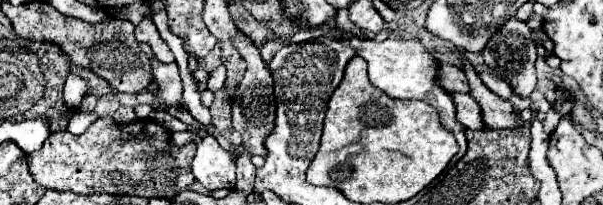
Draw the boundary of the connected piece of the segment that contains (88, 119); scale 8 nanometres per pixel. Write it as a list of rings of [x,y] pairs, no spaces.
[[[76,111],[76,113],[70,117],[68,131],[70,131],[70,133],[82,133],[82,131],[86,131],[86,127],[88,127],[90,123],[92,123],[92,115],[90,115],[90,113]]]

